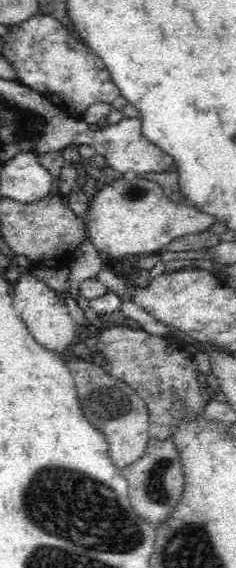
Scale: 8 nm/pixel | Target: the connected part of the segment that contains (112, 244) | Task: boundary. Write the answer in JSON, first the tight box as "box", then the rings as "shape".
{"box":[86,176,216,258],"shape":[[[137,176],[133,181],[120,179],[101,185],[97,195],[91,199],[87,212],[86,231],[88,240],[101,254],[105,254],[108,258],[116,258],[116,256],[128,256],[128,254],[136,256],[136,254],[156,253],[174,238],[206,231],[206,228],[214,222],[216,218],[212,215],[204,214],[188,204],[184,205],[182,201],[166,197],[160,183]]]}

